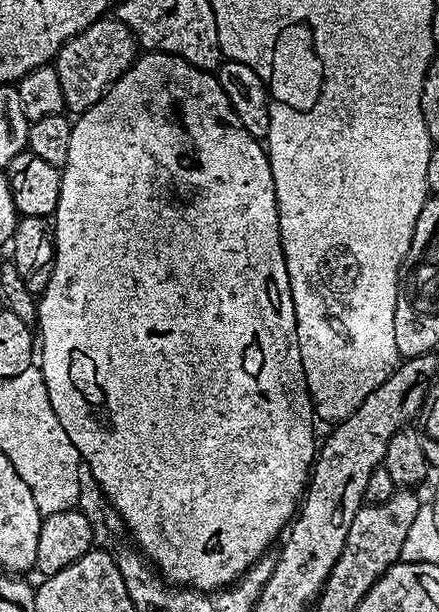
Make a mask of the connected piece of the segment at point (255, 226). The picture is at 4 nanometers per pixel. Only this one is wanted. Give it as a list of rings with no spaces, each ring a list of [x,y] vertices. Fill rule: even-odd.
[[[145,51],[134,61],[133,66],[107,90],[105,94],[72,122],[71,148],[67,151],[67,163],[61,168],[61,190],[55,220],[51,225],[51,236],[55,242],[53,254],[53,270],[45,292],[37,297],[37,324],[39,330],[39,368],[47,383],[47,395],[51,395],[51,407],[55,407],[55,415],[59,415],[59,423],[63,423],[63,431],[71,438],[71,443],[81,453],[82,462],[87,466],[87,473],[93,476],[93,481],[101,485],[105,497],[110,501],[112,512],[121,516],[121,524],[133,536],[132,544],[145,554],[150,562],[155,563],[166,581],[202,591],[220,591],[233,584],[242,573],[245,573],[261,557],[270,552],[273,540],[282,536],[283,530],[292,522],[304,496],[311,476],[311,466],[317,456],[319,437],[313,434],[315,414],[313,403],[309,400],[309,388],[305,382],[303,359],[299,351],[299,335],[295,319],[295,303],[291,295],[291,283],[287,275],[287,263],[281,246],[281,228],[279,227],[279,211],[275,199],[275,179],[271,175],[271,163],[266,146],[258,138],[249,134],[247,127],[239,123],[239,115],[235,115],[235,107],[231,107],[231,99],[223,95],[223,87],[219,87],[216,76],[212,72],[195,67],[183,59],[170,53]]]

